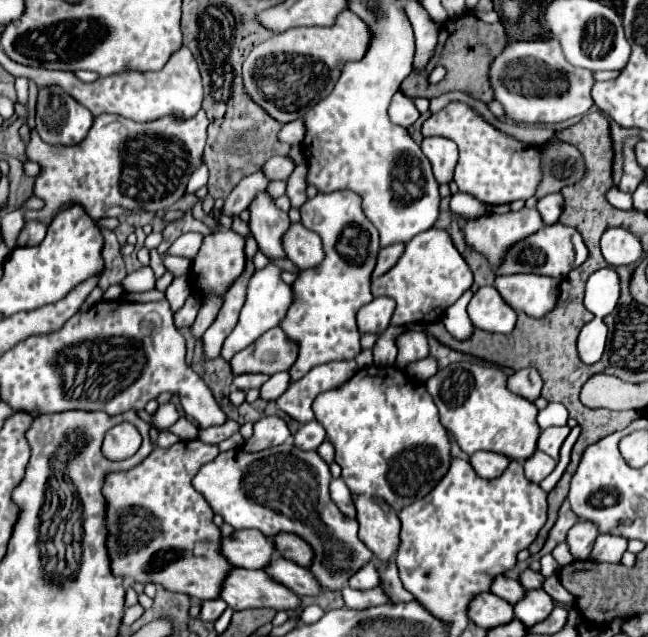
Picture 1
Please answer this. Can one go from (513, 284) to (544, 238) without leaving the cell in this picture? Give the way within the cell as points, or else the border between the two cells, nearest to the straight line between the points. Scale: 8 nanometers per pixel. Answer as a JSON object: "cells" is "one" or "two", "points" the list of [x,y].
{"cells":"two","points":[[496,276],[534,273],[537,275],[558,277],[562,280]]}

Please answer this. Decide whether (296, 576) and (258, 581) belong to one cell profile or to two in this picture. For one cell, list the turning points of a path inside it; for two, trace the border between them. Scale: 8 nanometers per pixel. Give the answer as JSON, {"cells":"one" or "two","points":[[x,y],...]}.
{"cells":"two","points":[[264,570],[264,572],[271,579],[273,579],[273,581],[276,581],[278,584],[284,585],[287,589],[293,591],[295,595],[300,596]]}

